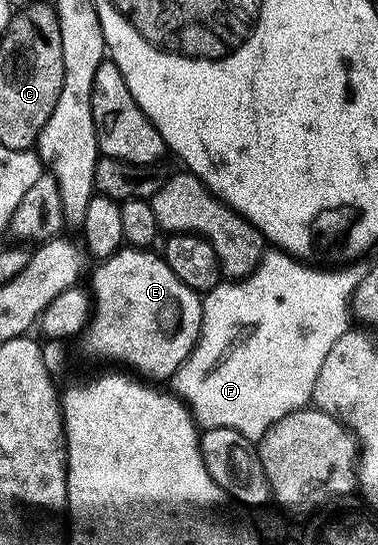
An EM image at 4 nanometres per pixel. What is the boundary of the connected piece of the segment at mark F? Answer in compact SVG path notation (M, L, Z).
M267 251L250 277L221 284L203 297L203 333L199 346L173 378L174 392L195 414L200 430L232 429L241 431L245 439L259 443L281 419L312 404L317 375L325 367L325 358L333 351L337 339L352 328L353 298L361 273L355 267L314 269L311 265L314 264L304 263L289 253Z

